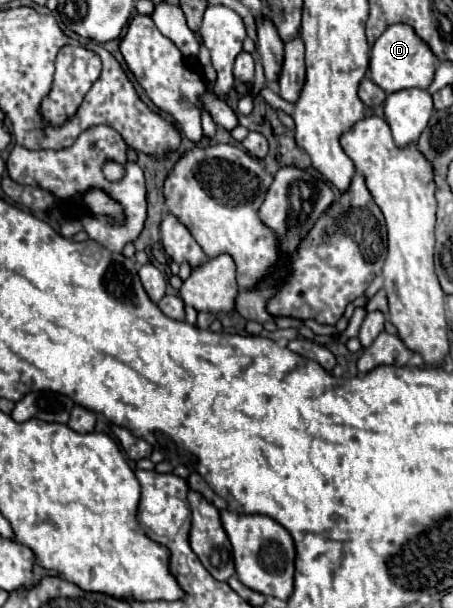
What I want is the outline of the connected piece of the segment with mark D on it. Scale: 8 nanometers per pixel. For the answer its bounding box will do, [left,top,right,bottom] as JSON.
[369,23,437,93]

